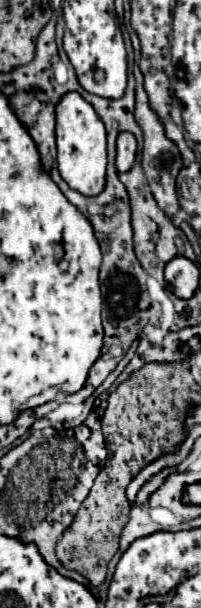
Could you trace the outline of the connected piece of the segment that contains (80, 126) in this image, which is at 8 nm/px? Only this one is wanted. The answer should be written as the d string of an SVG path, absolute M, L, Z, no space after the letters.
M78 92L64 94L56 104L56 146L58 168L66 184L84 196L96 196L106 182L106 130L92 108Z

